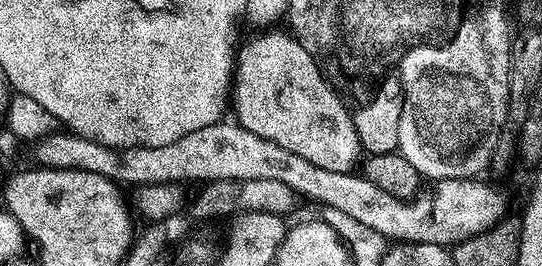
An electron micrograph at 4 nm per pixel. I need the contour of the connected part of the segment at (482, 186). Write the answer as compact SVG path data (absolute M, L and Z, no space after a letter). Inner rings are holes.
M230 118L216 121L212 126L204 126L200 130L192 130L192 134L184 134L184 138L176 138L176 142L168 142L168 146L136 146L135 148L113 148L100 142L92 142L83 136L75 136L71 131L56 131L51 136L33 145L34 156L43 168L71 168L88 174L100 174L114 181L119 186L134 184L163 184L164 182L209 182L212 180L237 180L272 178L291 188L299 197L307 196L315 200L318 206L332 210L340 210L356 218L370 230L376 230L387 241L404 244L440 244L453 246L472 238L476 234L484 234L492 230L500 221L507 219L510 200L493 183L485 179L475 178L461 180L448 178L437 181L433 185L434 193L430 196L430 204L423 198L398 200L392 194L380 190L373 182L368 182L365 175L354 176L353 171L337 172L323 170L300 158L300 154L292 154L292 150L284 150L284 146L276 146L276 142L268 142L268 138L260 138L260 134L252 134L252 130L244 130L244 126Z

